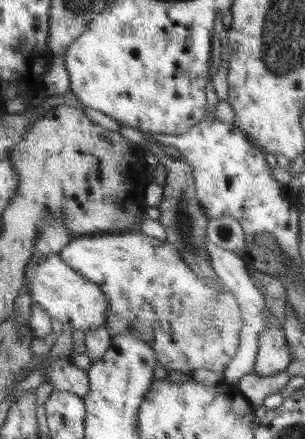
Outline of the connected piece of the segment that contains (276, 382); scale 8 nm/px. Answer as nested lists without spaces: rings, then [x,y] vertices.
[[[285,371],[267,377],[252,372],[243,376],[237,386],[246,396],[248,403],[258,409],[267,398],[267,395],[279,393],[285,389],[285,385],[289,380],[289,374]]]

